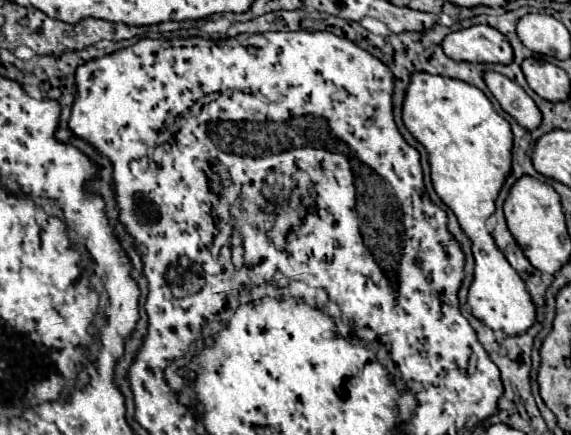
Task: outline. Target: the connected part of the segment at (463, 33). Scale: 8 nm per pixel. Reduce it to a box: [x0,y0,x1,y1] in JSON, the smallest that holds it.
[442,24,512,64]

